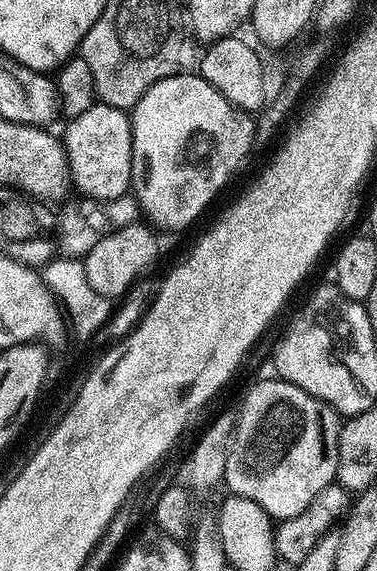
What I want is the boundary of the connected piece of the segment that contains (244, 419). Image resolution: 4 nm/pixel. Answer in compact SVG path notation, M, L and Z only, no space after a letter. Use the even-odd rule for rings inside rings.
M278 377L270 378L253 384L243 399L243 412L237 415L235 438L231 441L231 452L223 478L230 494L257 501L272 520L282 521L297 517L297 513L305 510L313 497L321 493L321 489L336 482L339 473L341 416L327 403L297 389L297 385L285 383Z

